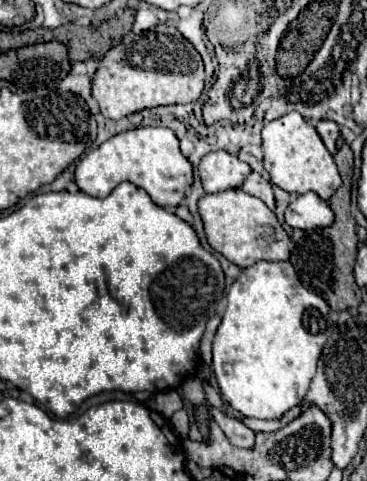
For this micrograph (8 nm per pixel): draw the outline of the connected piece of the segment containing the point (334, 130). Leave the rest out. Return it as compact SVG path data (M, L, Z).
M318 120L318 122L314 122L314 128L318 130L318 134L320 134L324 146L328 148L328 152L334 154L336 152L336 140L340 136L338 124L332 122L332 120Z

